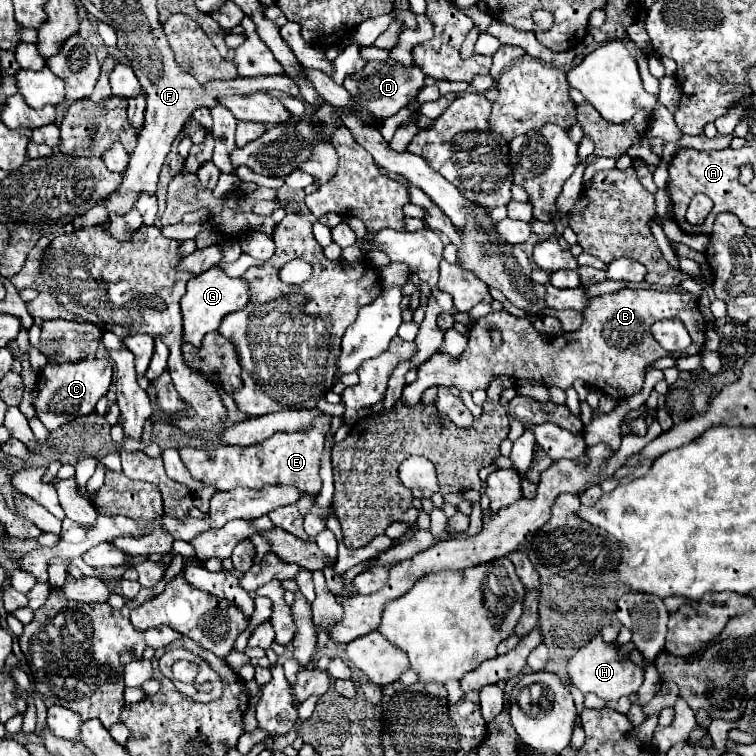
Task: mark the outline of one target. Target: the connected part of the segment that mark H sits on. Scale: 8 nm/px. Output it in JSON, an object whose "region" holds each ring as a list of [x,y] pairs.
{"region":[[[598,634],[596,638],[592,638],[592,642],[588,642],[568,660],[568,676],[580,688],[582,694],[594,692],[596,696],[600,696],[604,700],[618,700],[622,696],[630,696],[634,692],[638,692],[638,688],[644,682],[644,670],[640,666],[636,666],[630,660],[630,656],[620,658],[618,648],[620,648],[618,644],[606,644],[602,640],[602,636]]]}

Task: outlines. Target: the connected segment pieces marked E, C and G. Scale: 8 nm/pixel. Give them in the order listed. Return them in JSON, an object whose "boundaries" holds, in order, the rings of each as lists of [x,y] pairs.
{"boundaries":[[[[324,414],[320,422],[312,422],[312,430],[298,432],[274,432],[270,438],[250,446],[222,446],[216,450],[180,448],[180,458],[190,476],[204,486],[218,490],[232,490],[238,486],[260,490],[262,486],[296,486],[300,490],[314,490],[314,496],[322,488],[320,480],[320,454],[324,446],[324,432],[330,428],[330,414]]],[[[86,358],[80,362],[68,362],[62,366],[48,364],[38,378],[38,392],[32,400],[36,416],[52,432],[62,424],[94,412],[96,402],[108,392],[112,382],[112,362],[106,358]]],[[[210,268],[204,274],[188,280],[186,294],[180,300],[182,318],[184,318],[184,342],[200,348],[202,338],[208,332],[216,332],[222,318],[230,312],[242,310],[248,302],[248,284],[240,278],[228,278],[220,268]]]]}

